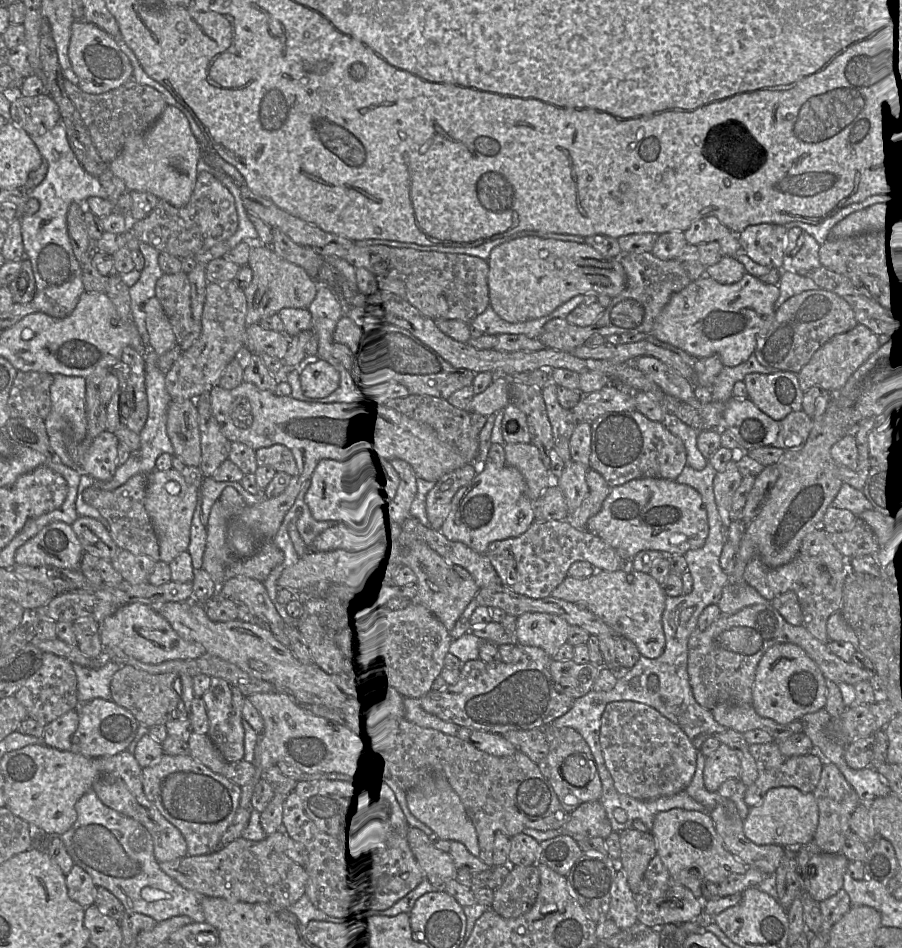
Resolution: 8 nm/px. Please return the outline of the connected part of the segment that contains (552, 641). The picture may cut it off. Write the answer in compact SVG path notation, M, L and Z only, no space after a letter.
M525 613L516 619L515 640L523 646L541 648L553 658L568 641L569 624L548 613Z

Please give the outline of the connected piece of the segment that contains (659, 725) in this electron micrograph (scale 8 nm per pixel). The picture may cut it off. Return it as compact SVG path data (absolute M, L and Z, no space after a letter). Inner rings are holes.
M609 703L601 717L600 745L615 789L639 801L686 791L695 774L698 750L693 742L680 727L645 704Z

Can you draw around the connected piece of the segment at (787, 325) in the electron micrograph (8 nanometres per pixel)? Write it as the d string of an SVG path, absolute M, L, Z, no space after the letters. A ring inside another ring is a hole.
M822 288L804 291L779 306L772 325L757 341L754 354L763 366L798 373L821 345L856 324L853 310L839 295Z

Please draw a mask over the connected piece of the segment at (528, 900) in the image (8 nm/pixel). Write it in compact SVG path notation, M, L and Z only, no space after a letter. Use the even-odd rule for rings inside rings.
M536 865L511 867L499 887L493 890L493 901L488 909L507 919L520 917L531 910L539 893L540 877Z

